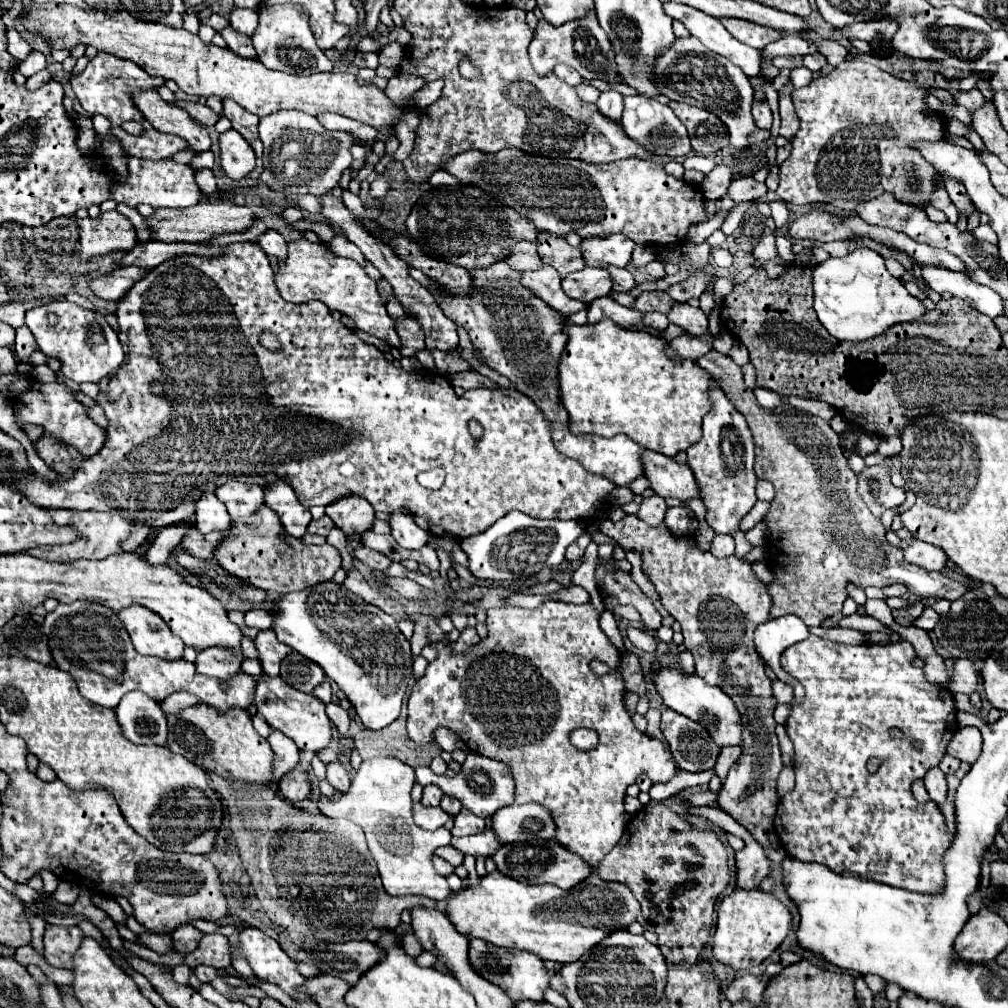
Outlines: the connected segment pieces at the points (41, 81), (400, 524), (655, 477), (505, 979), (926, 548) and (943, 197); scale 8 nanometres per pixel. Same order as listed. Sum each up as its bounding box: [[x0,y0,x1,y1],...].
[[25,69,51,91],[389,509,431,551],[641,449,699,501],[469,939,549,1003],[903,539,947,571],[931,187,959,224]]

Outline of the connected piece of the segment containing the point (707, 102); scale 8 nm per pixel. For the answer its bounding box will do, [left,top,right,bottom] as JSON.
[653,37,757,149]

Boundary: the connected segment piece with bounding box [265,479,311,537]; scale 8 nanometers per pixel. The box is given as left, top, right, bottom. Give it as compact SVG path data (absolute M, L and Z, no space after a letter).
M279 479L275 481L275 485L265 487L265 505L269 505L279 515L289 535L303 537L307 533L311 513L297 501L293 489L285 485L285 481Z

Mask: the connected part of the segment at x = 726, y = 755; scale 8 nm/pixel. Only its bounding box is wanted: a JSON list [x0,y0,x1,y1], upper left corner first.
[715,745,741,781]

